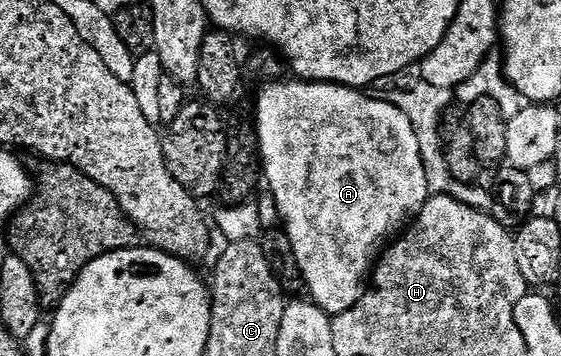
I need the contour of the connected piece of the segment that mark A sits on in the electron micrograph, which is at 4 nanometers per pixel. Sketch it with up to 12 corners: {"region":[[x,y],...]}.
{"region":[[263,84],[260,168],[333,318],[432,195],[408,114]]}

